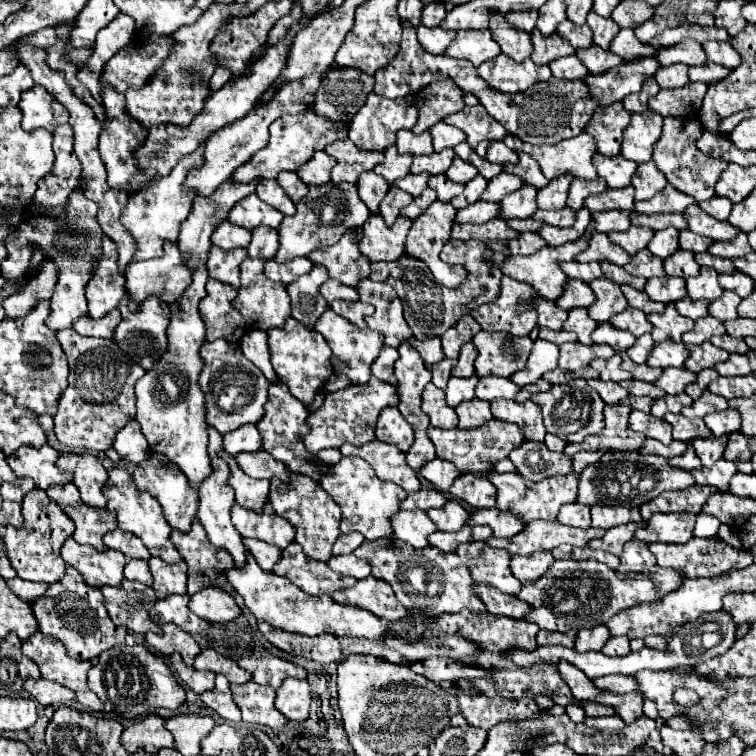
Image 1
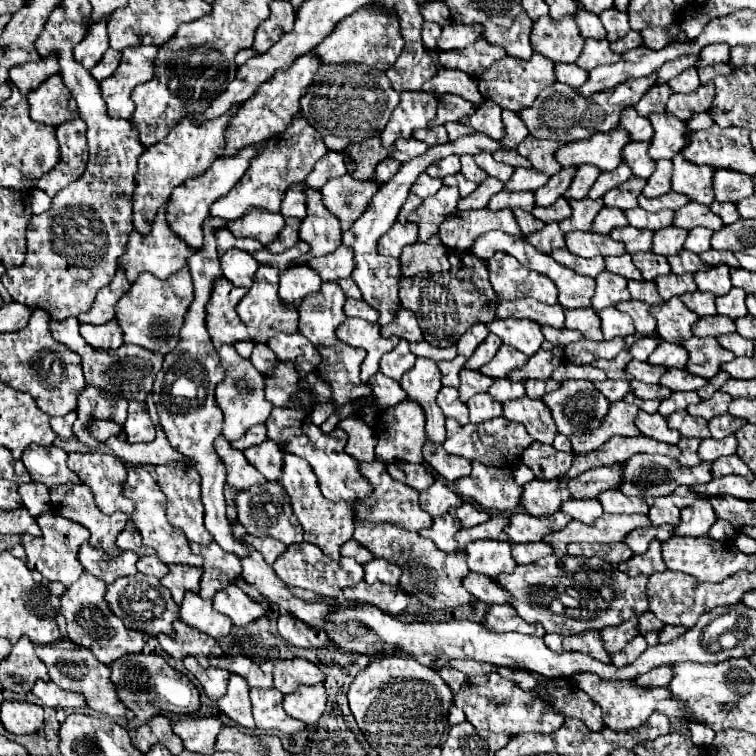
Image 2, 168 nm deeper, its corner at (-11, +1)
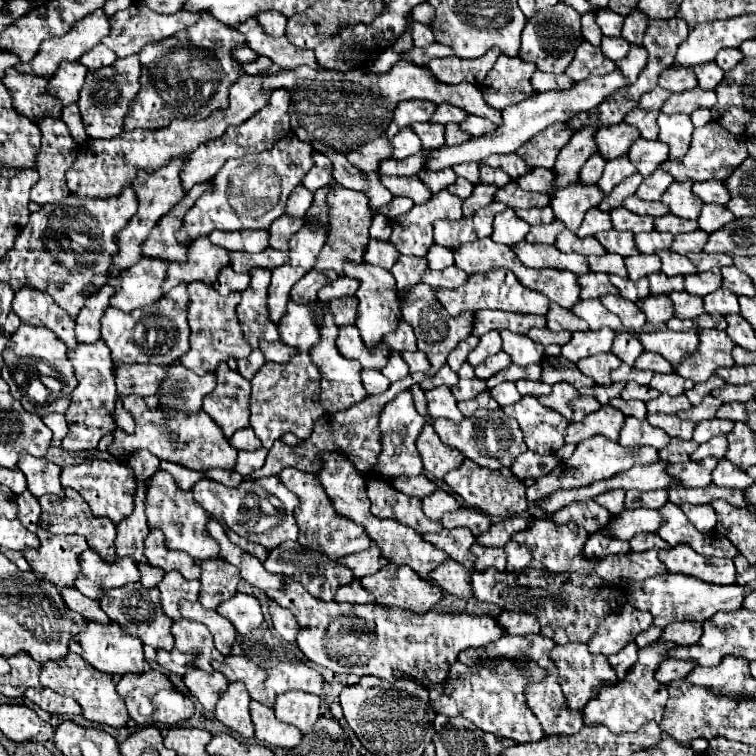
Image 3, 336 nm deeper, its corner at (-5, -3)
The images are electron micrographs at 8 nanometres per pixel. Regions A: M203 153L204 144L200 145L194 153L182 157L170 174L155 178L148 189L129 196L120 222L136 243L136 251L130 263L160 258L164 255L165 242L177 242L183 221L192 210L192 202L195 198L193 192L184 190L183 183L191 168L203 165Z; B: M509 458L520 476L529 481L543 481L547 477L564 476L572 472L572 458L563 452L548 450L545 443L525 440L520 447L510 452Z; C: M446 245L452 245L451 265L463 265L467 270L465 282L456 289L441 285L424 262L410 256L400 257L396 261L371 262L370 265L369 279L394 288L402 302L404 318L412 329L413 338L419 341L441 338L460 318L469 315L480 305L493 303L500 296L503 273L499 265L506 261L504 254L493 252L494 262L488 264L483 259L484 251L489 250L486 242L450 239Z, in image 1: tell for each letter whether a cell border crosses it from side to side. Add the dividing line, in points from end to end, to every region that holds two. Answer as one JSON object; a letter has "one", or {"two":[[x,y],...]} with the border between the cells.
{"A":"one","B":"one","C":"one"}

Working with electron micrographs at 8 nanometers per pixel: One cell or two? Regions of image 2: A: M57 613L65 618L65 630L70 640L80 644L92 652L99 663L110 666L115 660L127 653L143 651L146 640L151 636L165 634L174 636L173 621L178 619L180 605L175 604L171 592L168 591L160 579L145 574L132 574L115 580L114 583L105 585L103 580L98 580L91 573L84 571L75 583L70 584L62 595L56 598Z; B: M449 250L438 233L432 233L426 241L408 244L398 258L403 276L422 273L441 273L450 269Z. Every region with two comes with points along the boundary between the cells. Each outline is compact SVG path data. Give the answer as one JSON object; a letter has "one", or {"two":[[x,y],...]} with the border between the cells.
{"A":{"two":[[107,585],[104,596],[112,611],[128,627],[138,629],[147,637]]},"B":"one"}

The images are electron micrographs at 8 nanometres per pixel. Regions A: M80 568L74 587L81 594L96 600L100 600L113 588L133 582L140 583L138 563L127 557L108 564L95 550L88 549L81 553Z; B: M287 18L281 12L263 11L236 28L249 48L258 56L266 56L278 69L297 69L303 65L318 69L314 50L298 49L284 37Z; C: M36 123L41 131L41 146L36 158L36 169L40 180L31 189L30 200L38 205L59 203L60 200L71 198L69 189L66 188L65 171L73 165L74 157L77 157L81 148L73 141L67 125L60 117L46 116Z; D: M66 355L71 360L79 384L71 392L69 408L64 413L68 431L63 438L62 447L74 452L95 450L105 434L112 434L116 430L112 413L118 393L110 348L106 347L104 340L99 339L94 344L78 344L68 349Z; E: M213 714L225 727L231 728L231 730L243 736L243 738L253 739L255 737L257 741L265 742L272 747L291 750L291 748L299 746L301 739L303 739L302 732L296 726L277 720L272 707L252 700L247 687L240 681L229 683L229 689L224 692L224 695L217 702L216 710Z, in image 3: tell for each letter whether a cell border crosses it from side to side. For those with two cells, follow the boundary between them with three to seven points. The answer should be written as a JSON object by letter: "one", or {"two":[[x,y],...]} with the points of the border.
{"A":"one","B":{"two":[[256,16],[259,26],[266,33],[271,36],[283,37]]},"C":"one","D":"one","E":{"two":[[252,700],[249,703],[248,710],[254,726],[254,736]]}}

